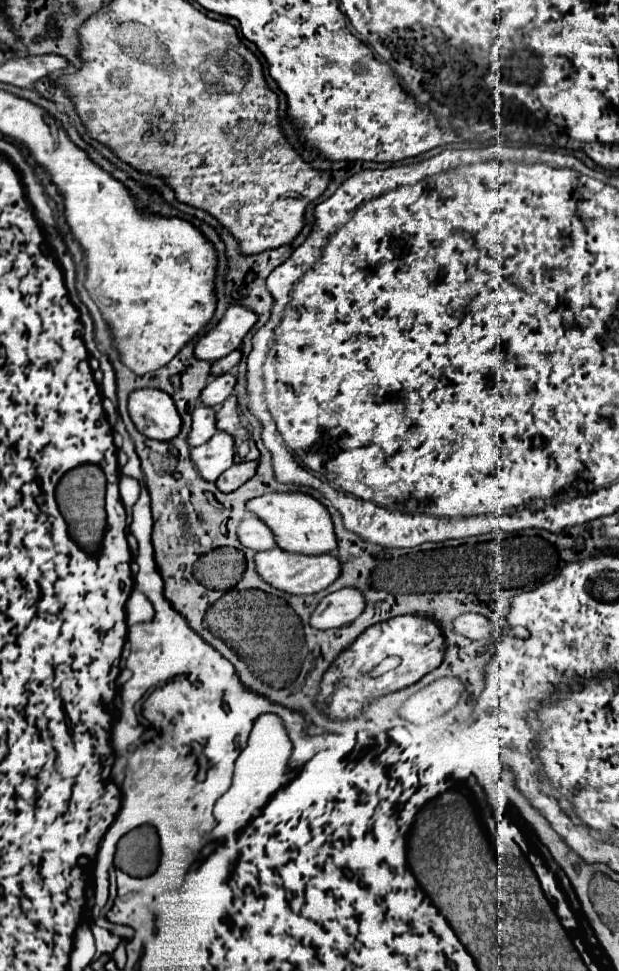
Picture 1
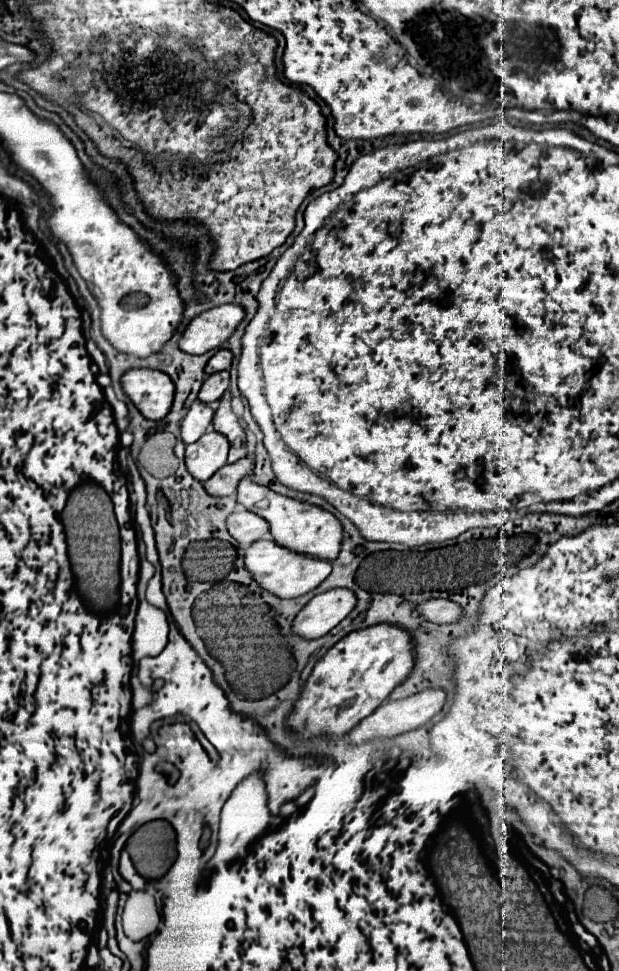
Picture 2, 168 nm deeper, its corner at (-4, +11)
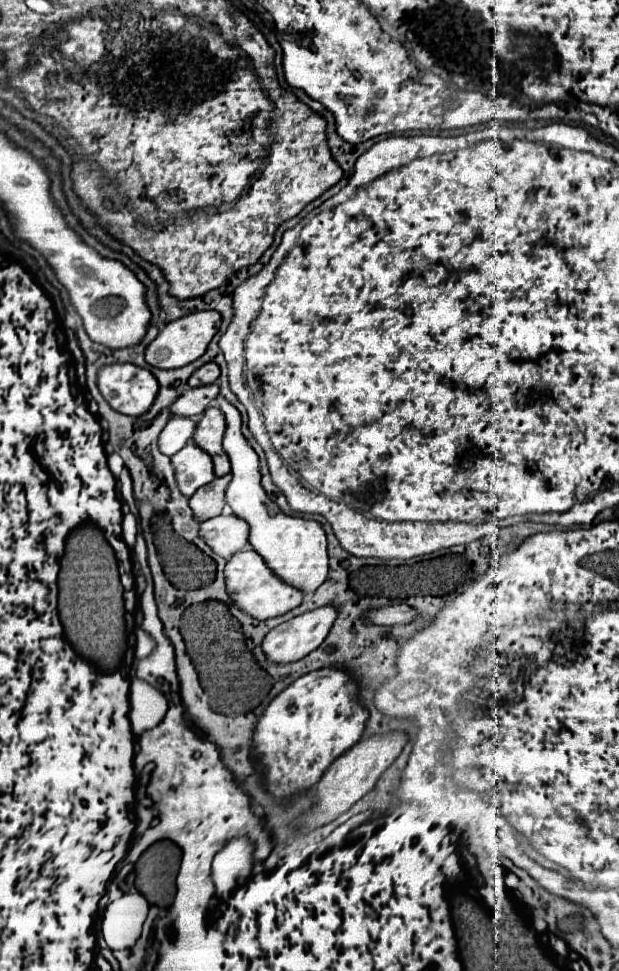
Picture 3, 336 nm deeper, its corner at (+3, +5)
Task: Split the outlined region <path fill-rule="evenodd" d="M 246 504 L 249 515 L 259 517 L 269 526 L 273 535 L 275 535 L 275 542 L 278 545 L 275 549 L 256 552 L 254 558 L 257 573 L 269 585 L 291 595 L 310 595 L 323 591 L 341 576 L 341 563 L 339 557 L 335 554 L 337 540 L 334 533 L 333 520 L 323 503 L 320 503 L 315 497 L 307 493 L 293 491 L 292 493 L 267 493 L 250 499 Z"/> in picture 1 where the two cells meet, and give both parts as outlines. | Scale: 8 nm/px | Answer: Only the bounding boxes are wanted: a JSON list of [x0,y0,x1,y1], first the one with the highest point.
[[246,491,337,556],[255,546,341,595]]

